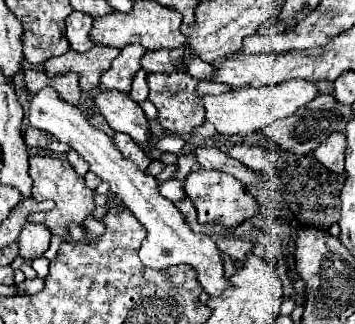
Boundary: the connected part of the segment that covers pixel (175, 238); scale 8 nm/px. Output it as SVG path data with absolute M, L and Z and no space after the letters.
M46 87L38 91L34 97L30 97L28 119L32 127L48 131L58 141L72 145L72 149L90 163L90 171L96 173L102 181L106 181L110 185L110 191L116 193L124 201L124 205L132 211L132 215L146 227L148 235L142 241L142 249L140 249L142 265L152 269L166 269L170 265L188 263L194 269L198 269L198 281L208 295L216 297L226 289L228 279L224 277L224 265L212 237L192 233L192 229L186 225L186 219L174 207L174 203L164 199L158 193L156 179L152 175L138 171L132 161L126 161L122 153L118 153L118 149L114 147L112 139L106 133L100 133L98 129L94 129L88 123L88 119L80 113L80 109L76 109L70 103L64 103L54 89Z

